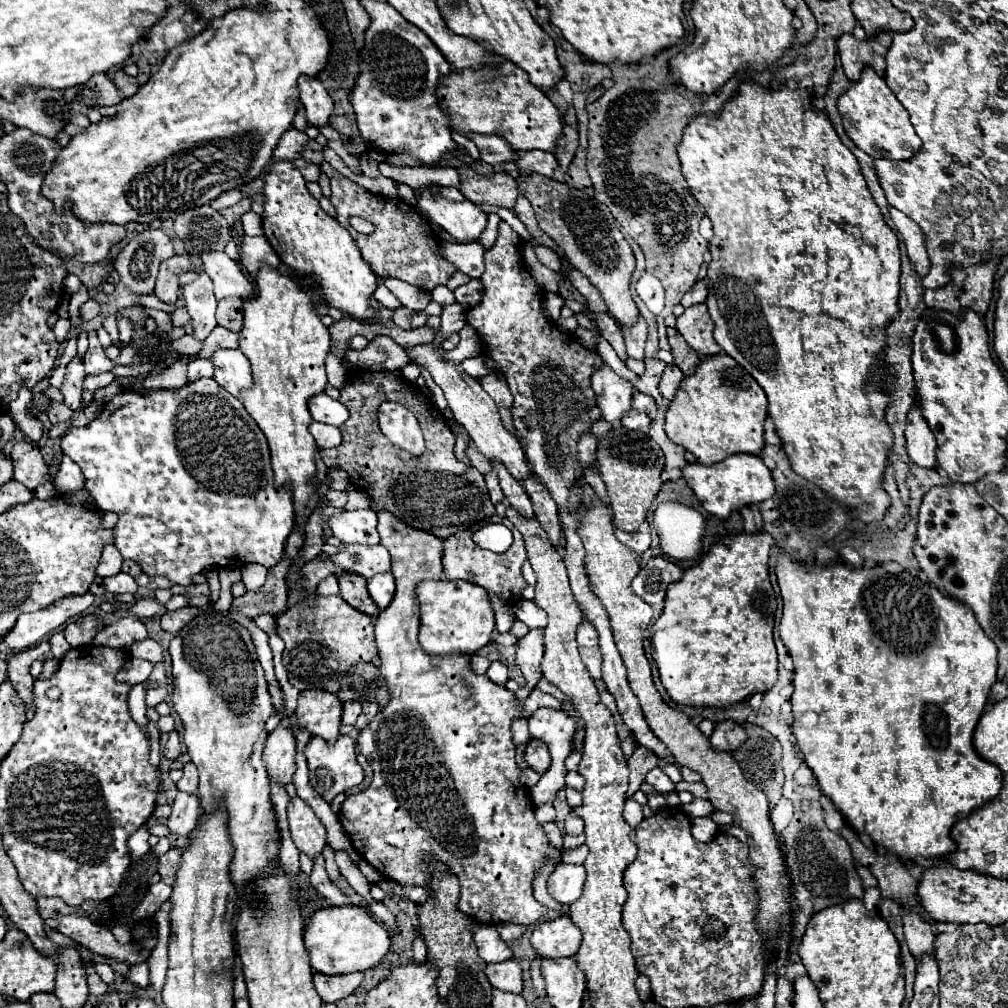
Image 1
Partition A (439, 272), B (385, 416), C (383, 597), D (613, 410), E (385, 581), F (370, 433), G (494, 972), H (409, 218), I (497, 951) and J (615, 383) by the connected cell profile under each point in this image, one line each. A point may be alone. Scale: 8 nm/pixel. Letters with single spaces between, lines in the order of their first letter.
A H
B
C E
D J
F
G
I

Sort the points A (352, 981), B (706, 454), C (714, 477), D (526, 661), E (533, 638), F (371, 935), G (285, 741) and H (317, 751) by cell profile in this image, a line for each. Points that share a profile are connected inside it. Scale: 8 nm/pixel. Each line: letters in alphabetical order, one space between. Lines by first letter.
A
B
C
D E
F
G
H

